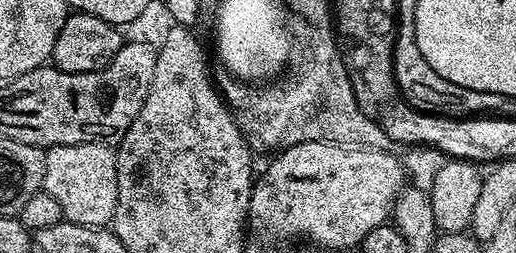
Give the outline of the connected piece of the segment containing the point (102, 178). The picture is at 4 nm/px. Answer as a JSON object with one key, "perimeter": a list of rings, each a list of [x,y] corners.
{"perimeter":[[[108,142],[55,145],[45,151],[44,191],[59,201],[62,216],[70,223],[109,227],[119,197],[117,153]]]}

